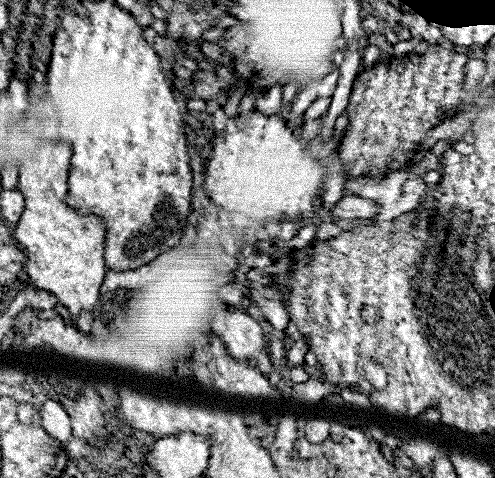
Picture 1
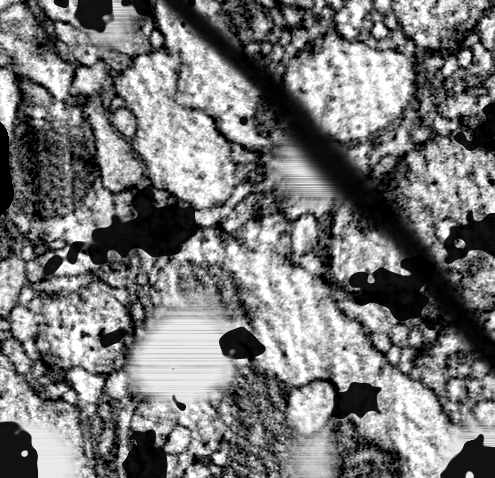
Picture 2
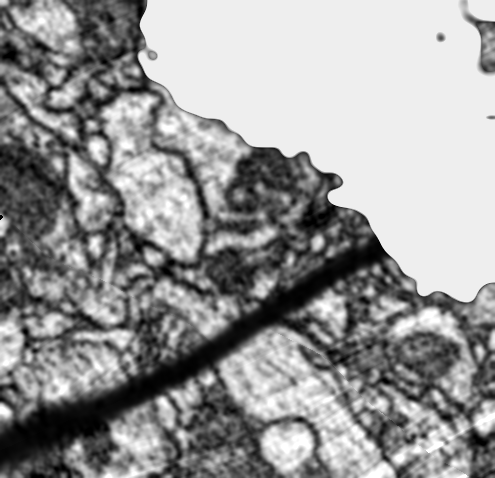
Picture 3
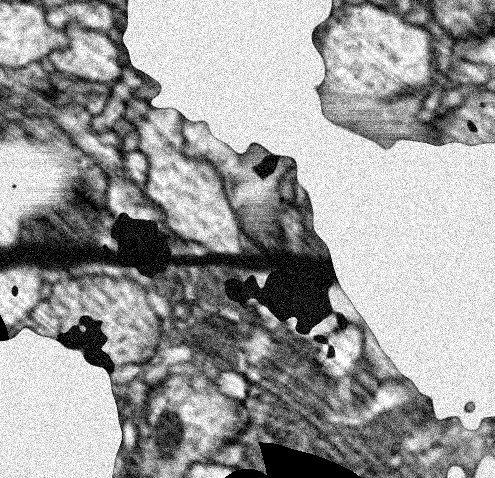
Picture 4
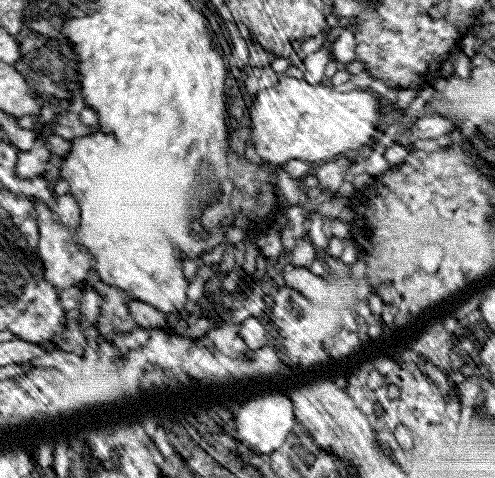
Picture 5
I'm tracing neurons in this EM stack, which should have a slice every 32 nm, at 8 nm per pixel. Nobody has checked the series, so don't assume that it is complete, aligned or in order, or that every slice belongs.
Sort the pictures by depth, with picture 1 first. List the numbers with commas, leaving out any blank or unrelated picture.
1, 4, 3, 5, 2

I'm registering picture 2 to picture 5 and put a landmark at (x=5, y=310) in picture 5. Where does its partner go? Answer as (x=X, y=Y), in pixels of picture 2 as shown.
(x=62, y=217)

